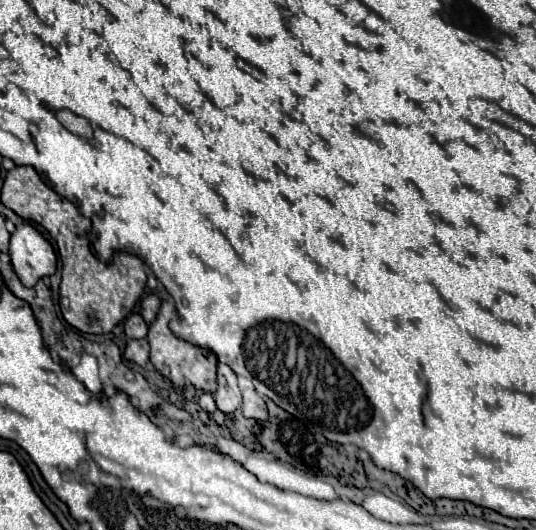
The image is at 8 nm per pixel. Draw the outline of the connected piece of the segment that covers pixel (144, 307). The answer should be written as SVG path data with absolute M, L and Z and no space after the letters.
M148 294L142 302L140 302L140 314L146 320L146 324L152 324L156 318L156 312L160 308L160 298L156 294Z

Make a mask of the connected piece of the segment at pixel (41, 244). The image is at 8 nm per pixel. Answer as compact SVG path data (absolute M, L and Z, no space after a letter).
M30 224L18 226L10 236L10 258L18 278L28 288L56 270L54 246Z

